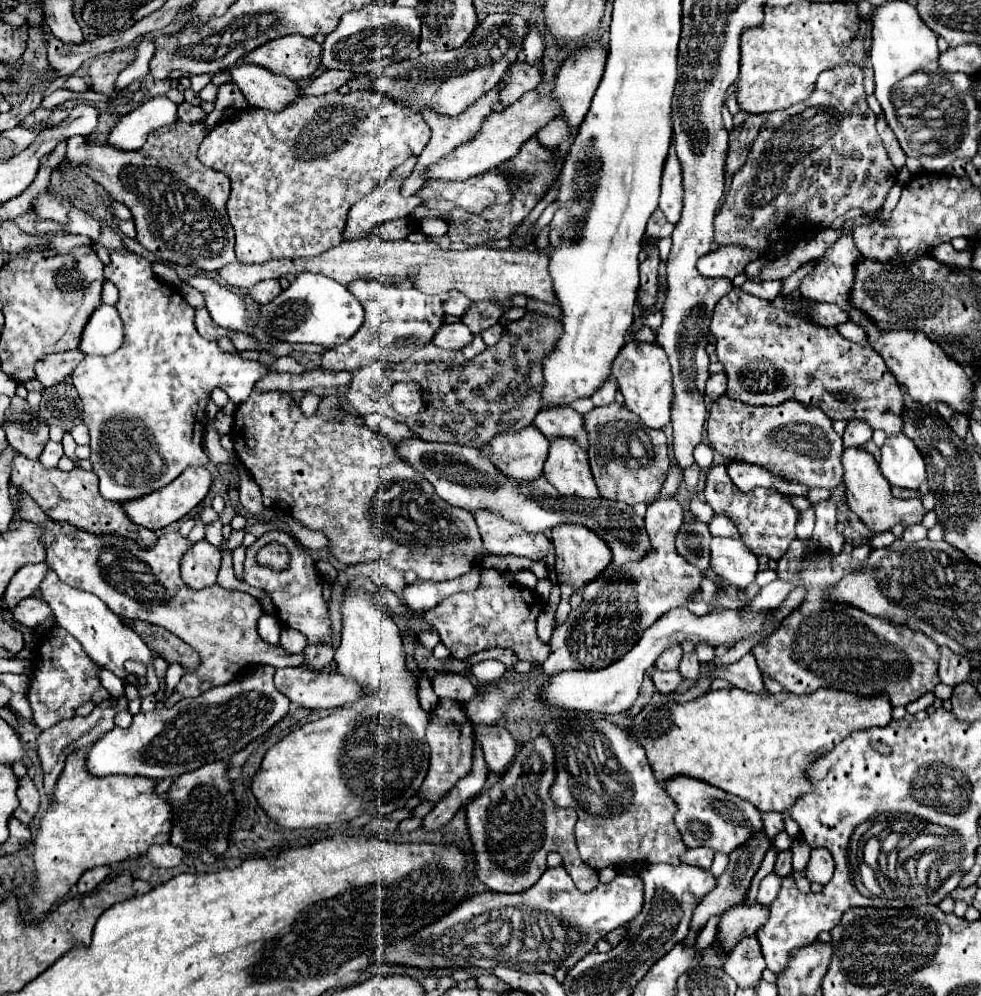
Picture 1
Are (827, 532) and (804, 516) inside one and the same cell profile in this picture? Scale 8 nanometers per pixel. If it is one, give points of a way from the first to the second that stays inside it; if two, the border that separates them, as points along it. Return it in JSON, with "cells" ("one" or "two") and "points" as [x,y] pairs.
{"cells":"two","points":[[798,538],[810,539],[812,537],[816,521],[816,514],[814,514],[814,509],[812,506]]}

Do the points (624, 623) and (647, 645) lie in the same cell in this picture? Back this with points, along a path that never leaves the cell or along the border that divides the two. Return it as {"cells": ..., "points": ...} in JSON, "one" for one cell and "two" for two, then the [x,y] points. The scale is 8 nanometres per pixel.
{"cells":"two","points":[[611,665],[611,663],[616,663],[621,657],[624,657],[631,651],[634,644],[637,644],[637,641],[640,639],[641,633],[669,611]]}

